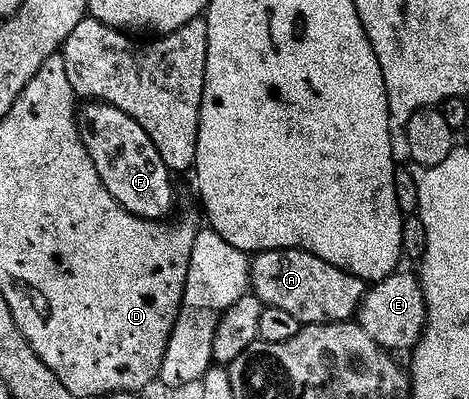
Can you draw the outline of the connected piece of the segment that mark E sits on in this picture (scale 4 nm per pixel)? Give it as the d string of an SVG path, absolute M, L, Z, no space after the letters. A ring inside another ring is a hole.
M397 270L385 280L373 283L367 289L358 313L358 323L366 330L366 334L370 334L370 338L384 349L397 353L413 351L428 330L428 303L424 288L415 271L404 271Z

